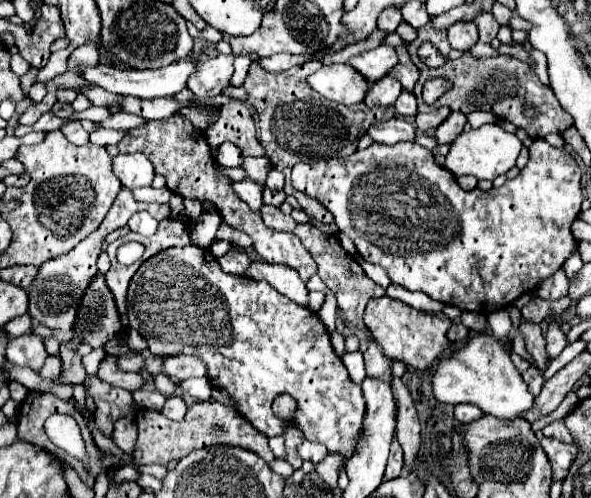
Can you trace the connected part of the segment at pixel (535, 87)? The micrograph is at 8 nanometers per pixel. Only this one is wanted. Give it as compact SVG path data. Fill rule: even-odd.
M433 17L427 25L423 25L423 29L417 29L417 39L409 45L409 55L411 61L417 65L421 77L415 85L415 97L417 97L418 112L431 112L439 107L451 107L453 111L461 111L463 115L469 115L471 111L491 111L495 113L499 119L511 121L513 125L517 125L519 129L525 129L527 135L531 139L537 137L545 137L547 133L563 133L565 129L569 129L573 125L571 115L563 111L563 107L559 105L559 101L555 101L555 95L549 87L541 85L541 81L537 79L537 75L529 69L527 63L511 57L511 55L497 55L497 57L473 57L471 53L463 53L459 59L451 59L447 61L443 67L439 69L429 69L421 63L421 59L415 55L415 49L423 43L423 41L431 41L433 45L437 45L437 49L441 53L447 53L447 33L439 31L433 27ZM431 77L449 77L453 81L453 89L449 89L435 105L427 107L421 99L421 87L427 79ZM523 107L533 107L537 109L535 117L527 117L523 113Z

